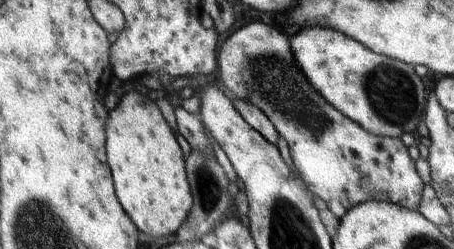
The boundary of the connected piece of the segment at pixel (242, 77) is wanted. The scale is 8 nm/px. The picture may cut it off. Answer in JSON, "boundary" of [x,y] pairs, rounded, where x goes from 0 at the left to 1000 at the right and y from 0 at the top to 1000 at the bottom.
{"boundary":[[[557,84],[520,120],[480,205],[476,237],[482,309],[496,357],[518,390],[557,414],[588,462],[617,550],[632,570],[652,699],[667,723],[670,751],[689,787],[707,791],[738,871],[751,880],[773,831],[813,803],[857,807],[905,847],[923,847],[936,739],[883,554],[817,542],[800,510],[764,478],[756,454],[747,454],[738,430],[729,430],[707,390],[707,373],[689,357],[689,341],[681,341],[672,301],[654,269],[637,189],[637,141],[628,124],[575,84]]]}

